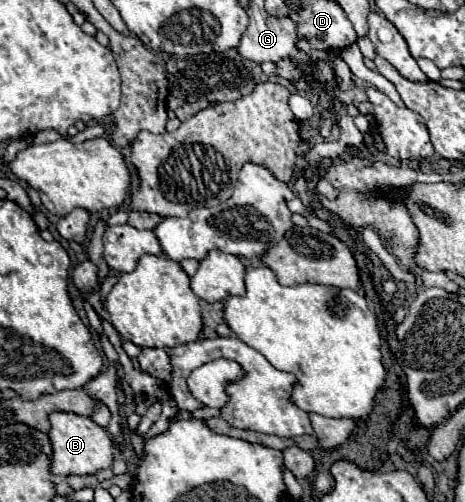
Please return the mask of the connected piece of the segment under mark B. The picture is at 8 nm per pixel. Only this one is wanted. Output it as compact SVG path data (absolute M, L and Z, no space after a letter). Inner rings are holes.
M54 411L52 415L48 415L48 419L50 419L48 437L52 443L52 463L50 463L52 475L94 475L96 471L112 465L114 443L108 431L98 427L90 417Z

